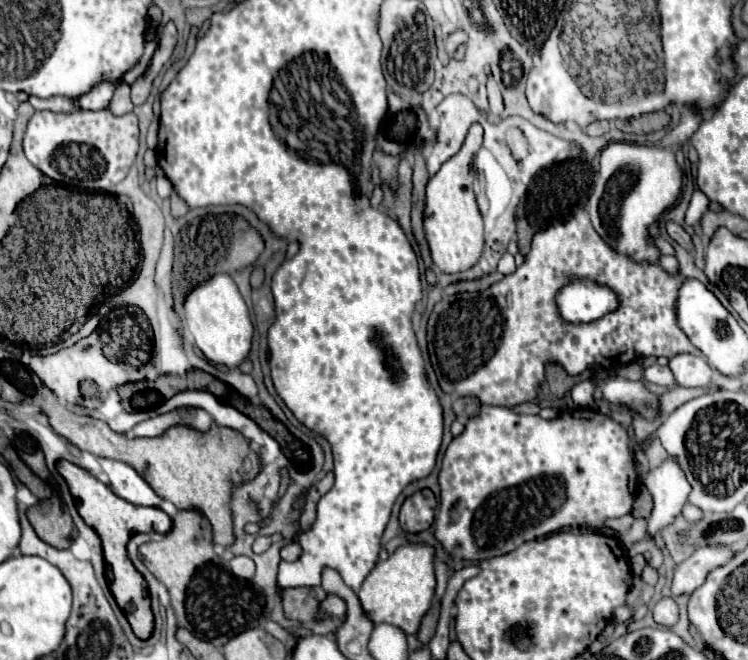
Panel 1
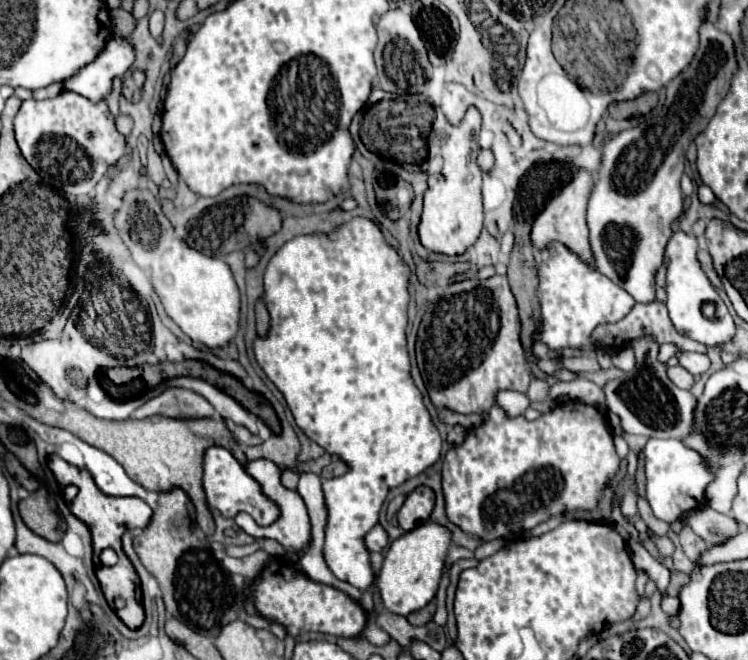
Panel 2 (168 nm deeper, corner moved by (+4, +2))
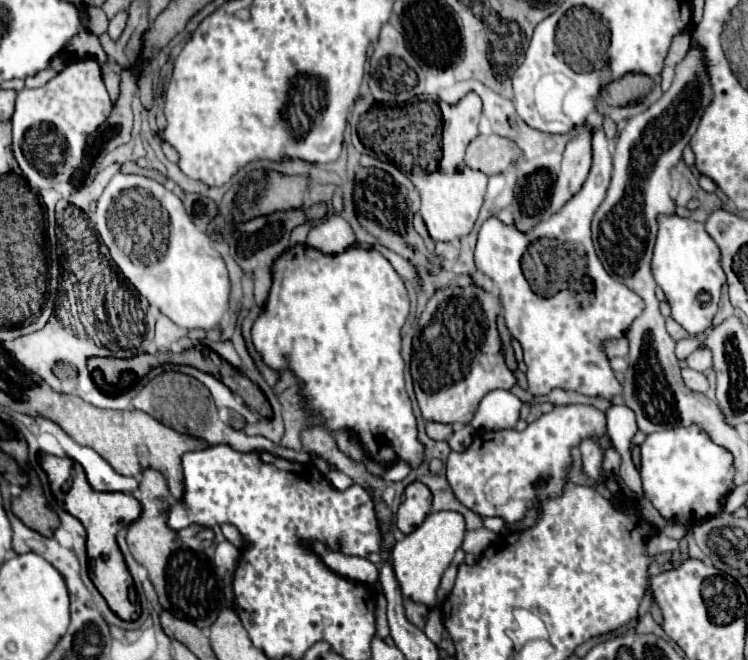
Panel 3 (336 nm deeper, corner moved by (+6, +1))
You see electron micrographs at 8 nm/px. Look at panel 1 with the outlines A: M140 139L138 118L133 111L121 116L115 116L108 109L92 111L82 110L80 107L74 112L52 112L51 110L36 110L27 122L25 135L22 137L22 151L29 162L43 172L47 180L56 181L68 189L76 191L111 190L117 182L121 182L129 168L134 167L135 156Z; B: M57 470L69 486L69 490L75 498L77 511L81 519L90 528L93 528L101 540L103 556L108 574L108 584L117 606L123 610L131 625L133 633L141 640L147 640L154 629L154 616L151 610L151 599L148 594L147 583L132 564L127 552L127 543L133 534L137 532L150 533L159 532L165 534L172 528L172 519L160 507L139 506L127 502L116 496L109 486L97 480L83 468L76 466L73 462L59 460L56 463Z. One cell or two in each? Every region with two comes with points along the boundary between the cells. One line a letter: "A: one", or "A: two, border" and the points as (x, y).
A: one
B: one

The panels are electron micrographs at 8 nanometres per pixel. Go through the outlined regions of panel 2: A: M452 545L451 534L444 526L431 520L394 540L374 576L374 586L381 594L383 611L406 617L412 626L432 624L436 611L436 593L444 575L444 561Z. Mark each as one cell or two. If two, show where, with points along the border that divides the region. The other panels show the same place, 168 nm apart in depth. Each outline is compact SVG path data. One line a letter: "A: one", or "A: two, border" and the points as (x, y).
A: two, border (434, 600), (430, 600), (423, 607), (405, 616)

